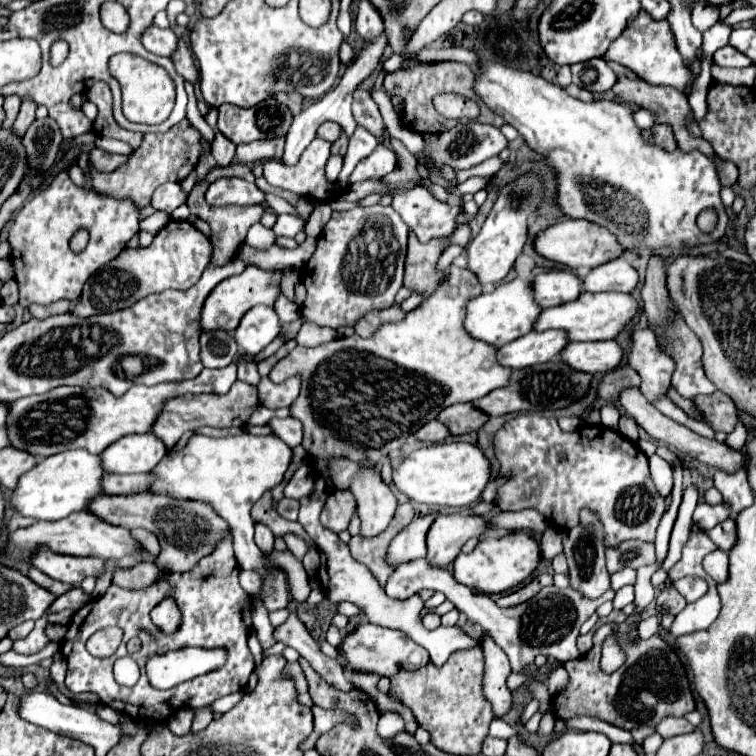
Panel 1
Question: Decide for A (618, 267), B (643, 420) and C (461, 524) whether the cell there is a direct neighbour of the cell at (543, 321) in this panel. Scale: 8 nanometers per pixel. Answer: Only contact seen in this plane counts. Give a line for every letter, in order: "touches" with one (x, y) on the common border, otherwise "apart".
A: touches (606, 291)
B: apart
C: apart

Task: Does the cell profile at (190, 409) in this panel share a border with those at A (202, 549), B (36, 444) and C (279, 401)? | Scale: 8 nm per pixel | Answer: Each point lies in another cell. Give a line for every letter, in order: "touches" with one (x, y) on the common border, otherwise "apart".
A: apart
B: touches (188, 392)
C: touches (257, 396)

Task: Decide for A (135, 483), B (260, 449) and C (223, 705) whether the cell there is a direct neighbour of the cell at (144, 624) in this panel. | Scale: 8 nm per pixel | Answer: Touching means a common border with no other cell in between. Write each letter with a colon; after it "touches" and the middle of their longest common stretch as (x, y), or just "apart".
A: apart
B: touches (233, 549)
C: touches (226, 695)

